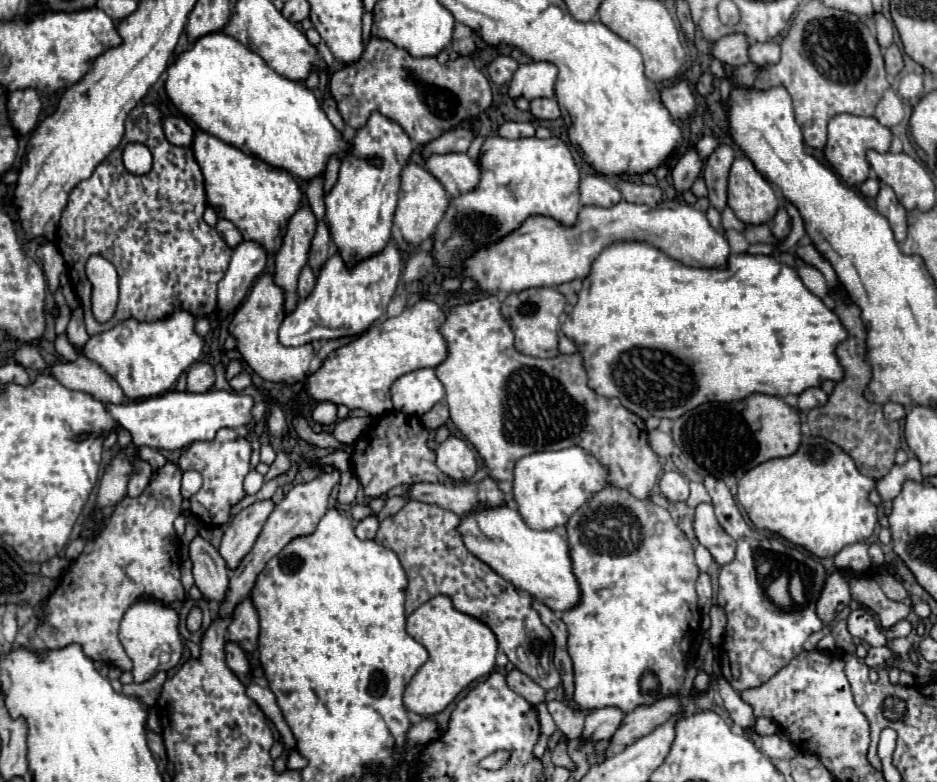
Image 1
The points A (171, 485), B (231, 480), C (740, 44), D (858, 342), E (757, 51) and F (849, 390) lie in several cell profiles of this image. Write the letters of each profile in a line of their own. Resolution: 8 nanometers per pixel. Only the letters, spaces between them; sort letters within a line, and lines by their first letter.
A
B
C
D F
E

